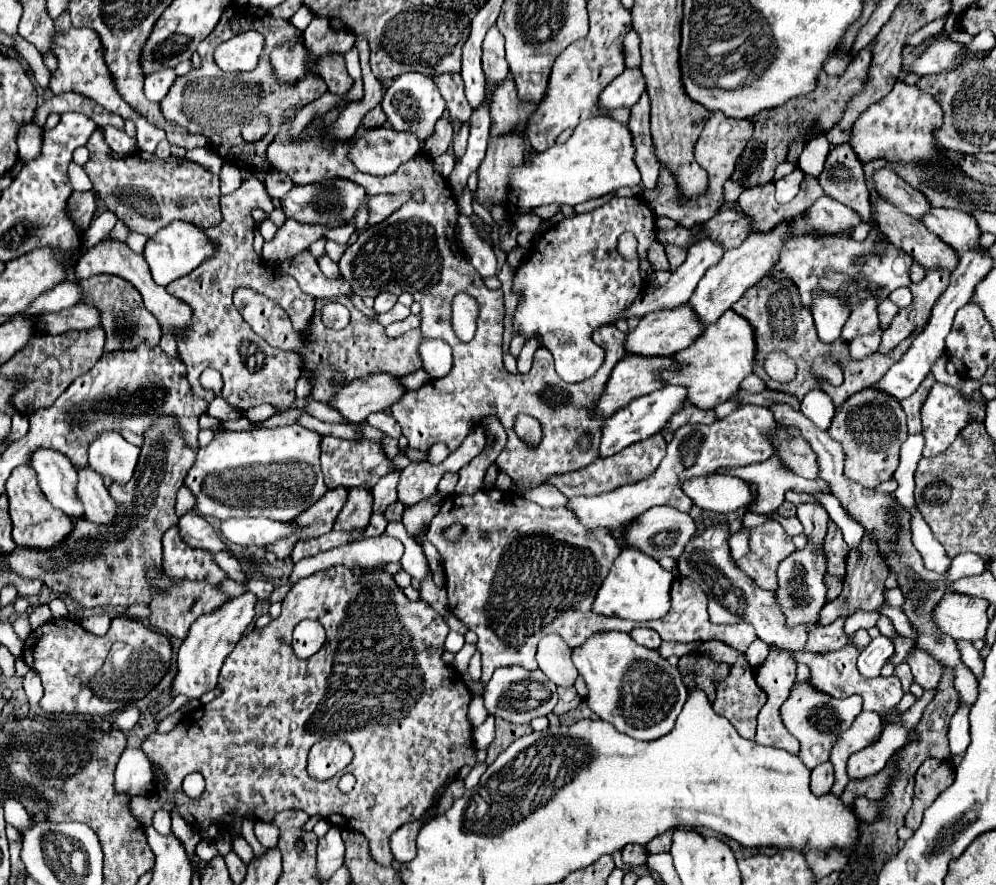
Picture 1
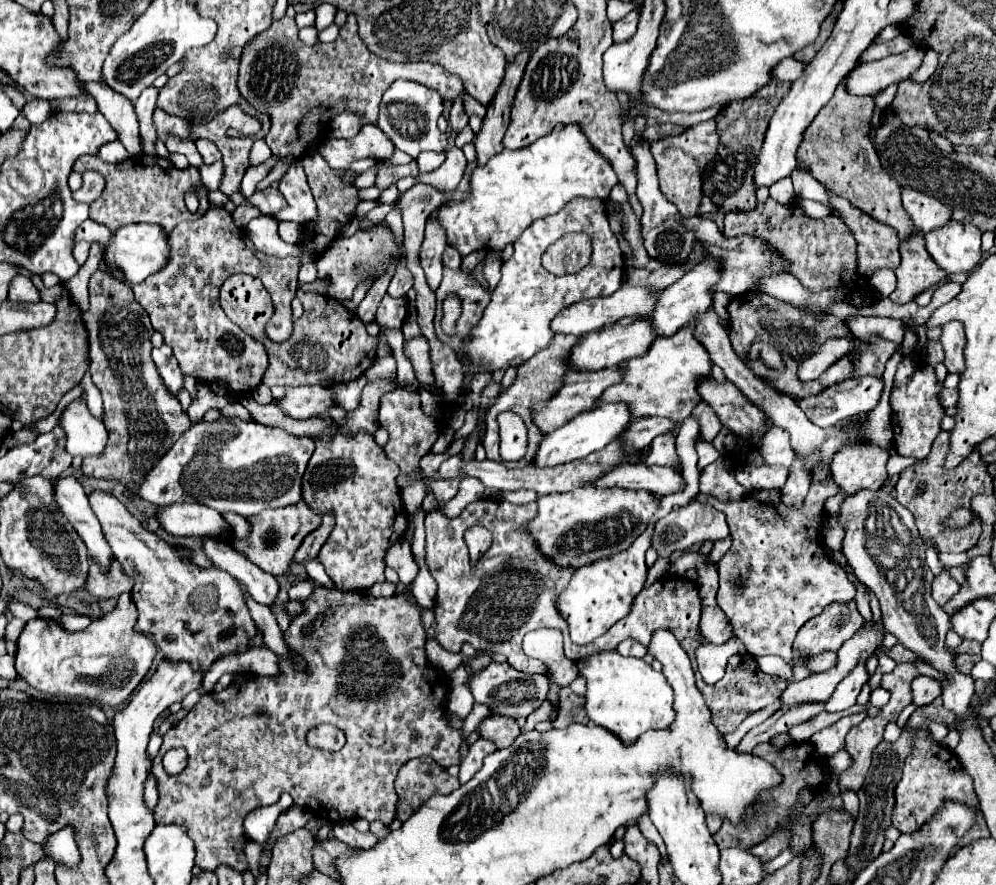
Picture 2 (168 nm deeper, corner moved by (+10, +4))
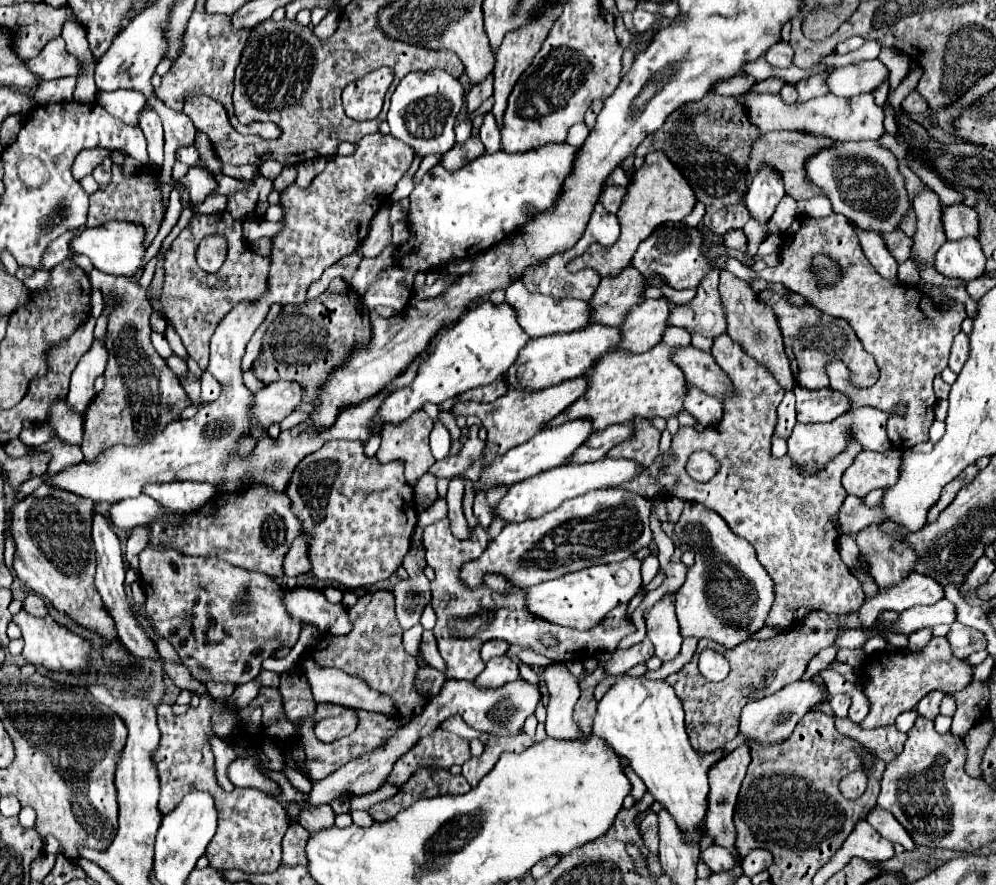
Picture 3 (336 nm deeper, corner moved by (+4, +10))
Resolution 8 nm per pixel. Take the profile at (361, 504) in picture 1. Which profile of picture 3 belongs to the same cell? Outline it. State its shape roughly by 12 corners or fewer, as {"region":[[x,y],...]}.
{"region":[[311,536],[295,538],[283,562],[285,576],[311,570],[307,556]]}

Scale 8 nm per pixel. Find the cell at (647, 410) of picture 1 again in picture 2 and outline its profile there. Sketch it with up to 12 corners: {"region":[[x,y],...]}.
{"region":[[623,402],[577,414],[539,442],[533,466],[605,448],[631,416]]}

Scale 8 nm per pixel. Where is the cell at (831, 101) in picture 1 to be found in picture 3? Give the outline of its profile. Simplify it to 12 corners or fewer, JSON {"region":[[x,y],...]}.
{"region":[[743,96],[685,104],[635,154],[663,150],[707,206],[705,228],[749,220],[751,148],[761,130]]}

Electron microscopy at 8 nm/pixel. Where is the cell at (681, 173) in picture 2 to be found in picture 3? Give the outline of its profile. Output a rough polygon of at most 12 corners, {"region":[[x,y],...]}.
{"region":[[651,152],[619,210],[621,236],[567,268],[615,276],[639,240],[681,222],[697,198],[681,170]]}

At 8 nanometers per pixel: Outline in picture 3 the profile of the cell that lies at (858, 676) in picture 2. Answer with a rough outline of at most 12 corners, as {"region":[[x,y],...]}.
{"region":[[835,694],[829,704],[837,716],[847,716],[849,694]]}

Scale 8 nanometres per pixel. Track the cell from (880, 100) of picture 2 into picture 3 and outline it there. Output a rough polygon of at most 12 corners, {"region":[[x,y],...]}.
{"region":[[873,94],[783,104],[751,96],[767,133],[805,130],[833,140],[877,140],[883,108]]}

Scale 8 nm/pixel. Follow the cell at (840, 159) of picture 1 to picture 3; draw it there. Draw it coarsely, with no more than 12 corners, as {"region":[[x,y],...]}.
{"region":[[903,230],[885,232],[885,240],[891,256],[903,264],[909,258],[911,238]]}

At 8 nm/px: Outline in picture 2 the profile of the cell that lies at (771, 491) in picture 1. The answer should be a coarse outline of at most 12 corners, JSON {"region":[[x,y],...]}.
{"region":[[669,434],[657,436],[645,458],[649,464],[679,462]]}

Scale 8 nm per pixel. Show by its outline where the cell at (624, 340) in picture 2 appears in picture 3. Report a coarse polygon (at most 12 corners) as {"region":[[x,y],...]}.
{"region":[[619,326],[535,338],[505,372],[541,390],[589,374],[621,344]]}

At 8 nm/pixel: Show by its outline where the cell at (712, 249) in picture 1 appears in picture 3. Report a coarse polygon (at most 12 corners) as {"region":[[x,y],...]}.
{"region":[[519,278],[505,300],[519,308],[529,336],[581,330],[591,324],[585,300],[531,296]]}

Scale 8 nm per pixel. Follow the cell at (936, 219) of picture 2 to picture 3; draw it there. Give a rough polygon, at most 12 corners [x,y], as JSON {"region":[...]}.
{"region":[[965,204],[943,206],[947,240],[979,234],[977,212]]}

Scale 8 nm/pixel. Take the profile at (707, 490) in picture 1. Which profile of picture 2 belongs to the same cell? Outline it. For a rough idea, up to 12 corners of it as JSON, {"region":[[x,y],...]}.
{"region":[[621,462],[591,486],[667,496],[683,488],[669,466]]}

